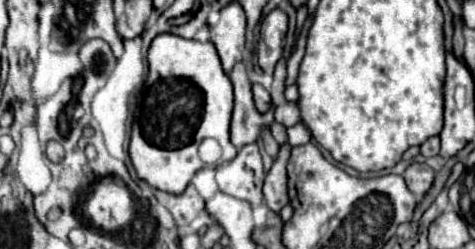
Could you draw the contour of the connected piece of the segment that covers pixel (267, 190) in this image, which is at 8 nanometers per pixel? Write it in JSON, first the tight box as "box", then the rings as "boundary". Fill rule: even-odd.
{"box":[264,143,290,211],"boundary":[[[282,143],[278,157],[274,159],[272,169],[266,175],[264,181],[264,201],[272,211],[280,211],[284,205],[288,205],[288,191],[286,191],[286,163],[290,157],[290,143]]]}

